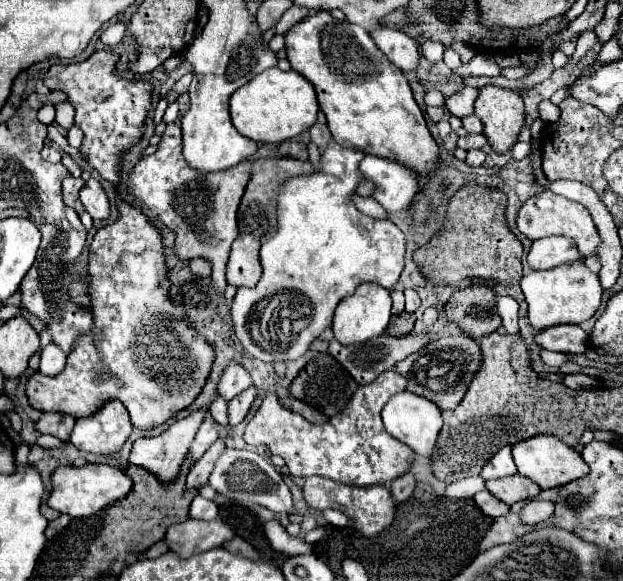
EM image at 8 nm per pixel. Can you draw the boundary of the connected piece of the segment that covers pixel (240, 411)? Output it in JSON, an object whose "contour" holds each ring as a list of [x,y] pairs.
{"contour":[[[252,384],[248,390],[244,390],[244,392],[238,394],[234,400],[230,400],[230,406],[228,406],[230,426],[236,426],[236,424],[240,424],[240,422],[246,418],[246,414],[248,414],[248,410],[250,410],[252,402],[256,400],[256,396],[258,396],[258,386]]]}

